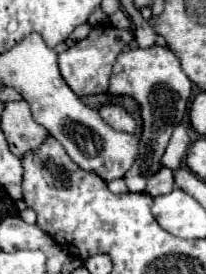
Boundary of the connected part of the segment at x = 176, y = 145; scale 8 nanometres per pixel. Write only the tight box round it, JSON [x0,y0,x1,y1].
[161,125,189,167]

